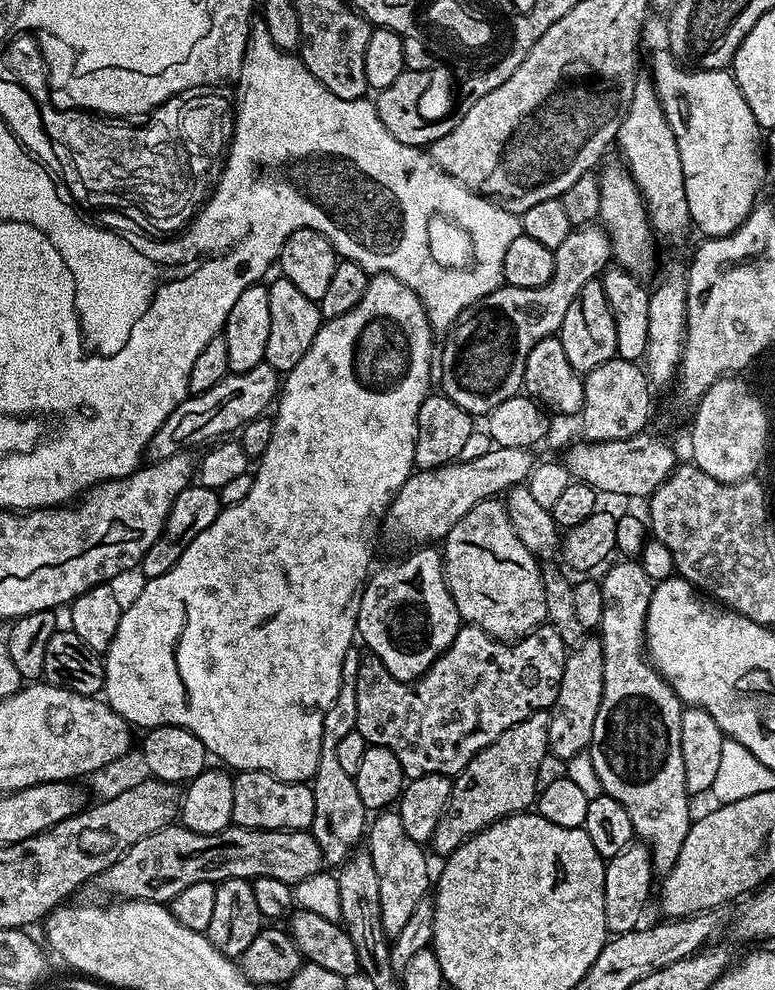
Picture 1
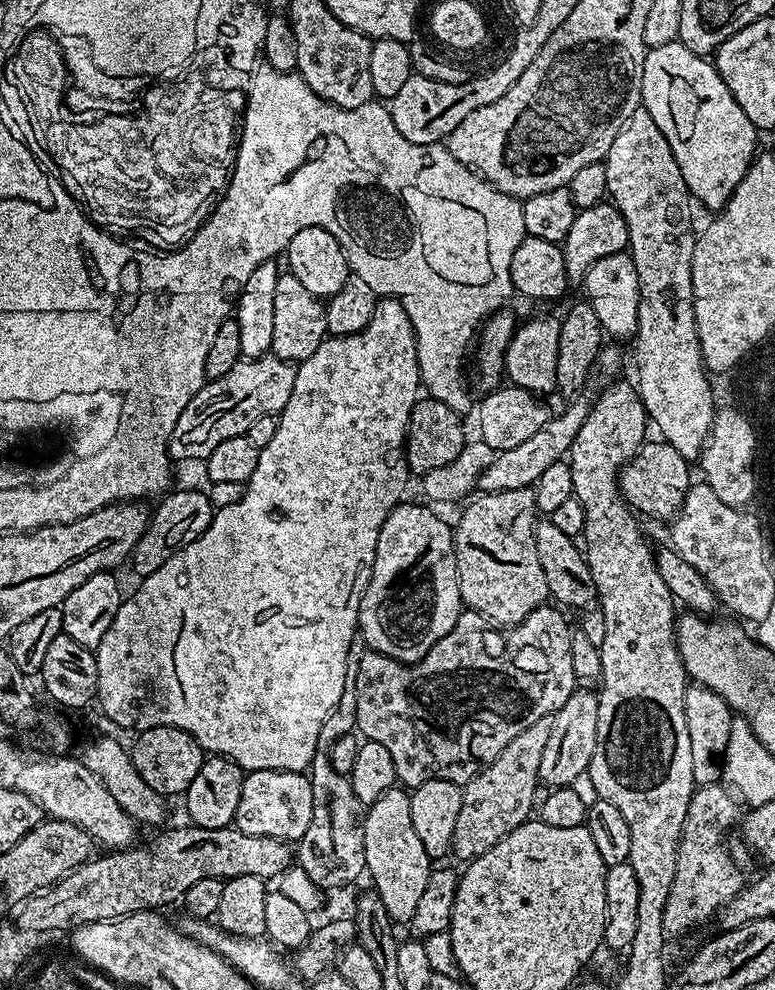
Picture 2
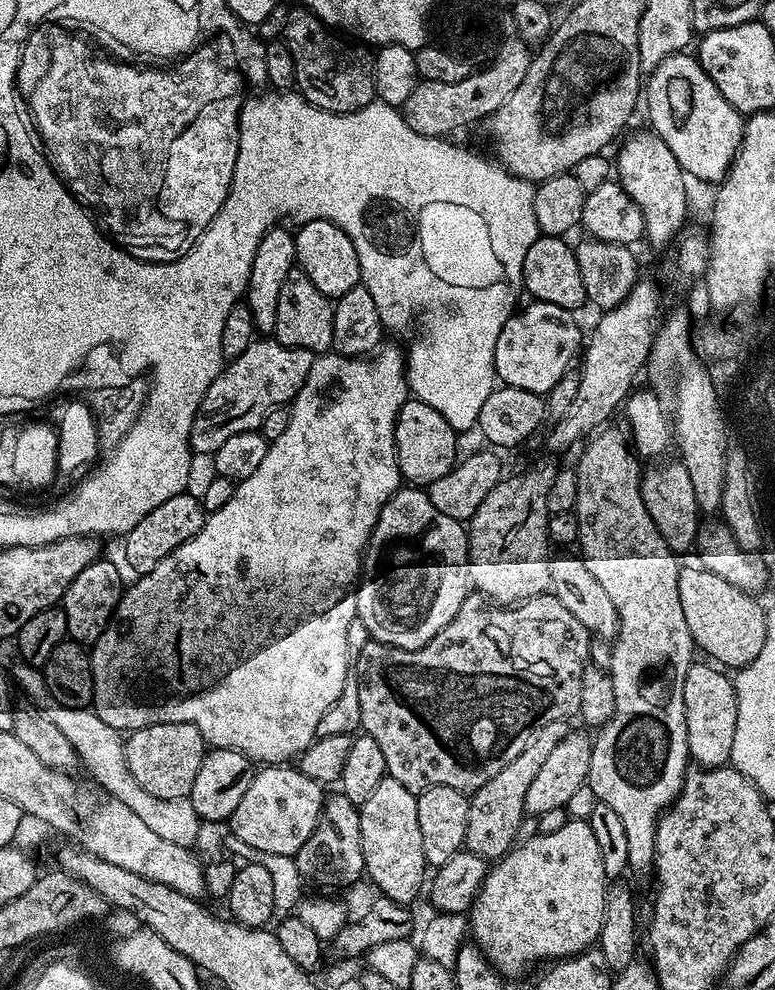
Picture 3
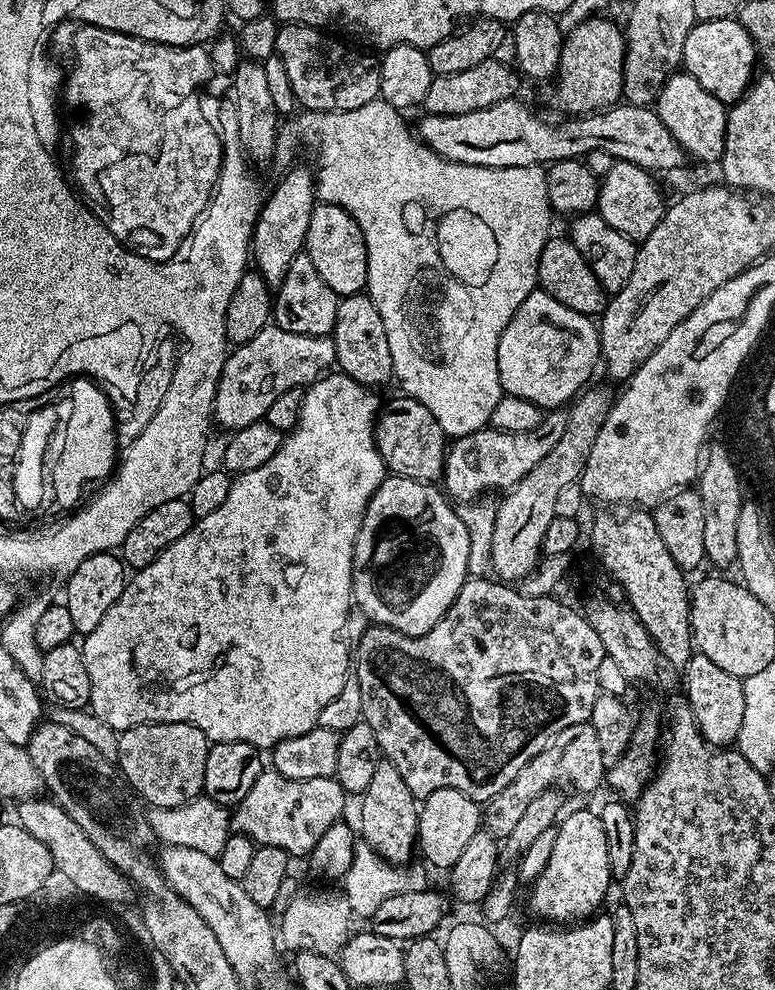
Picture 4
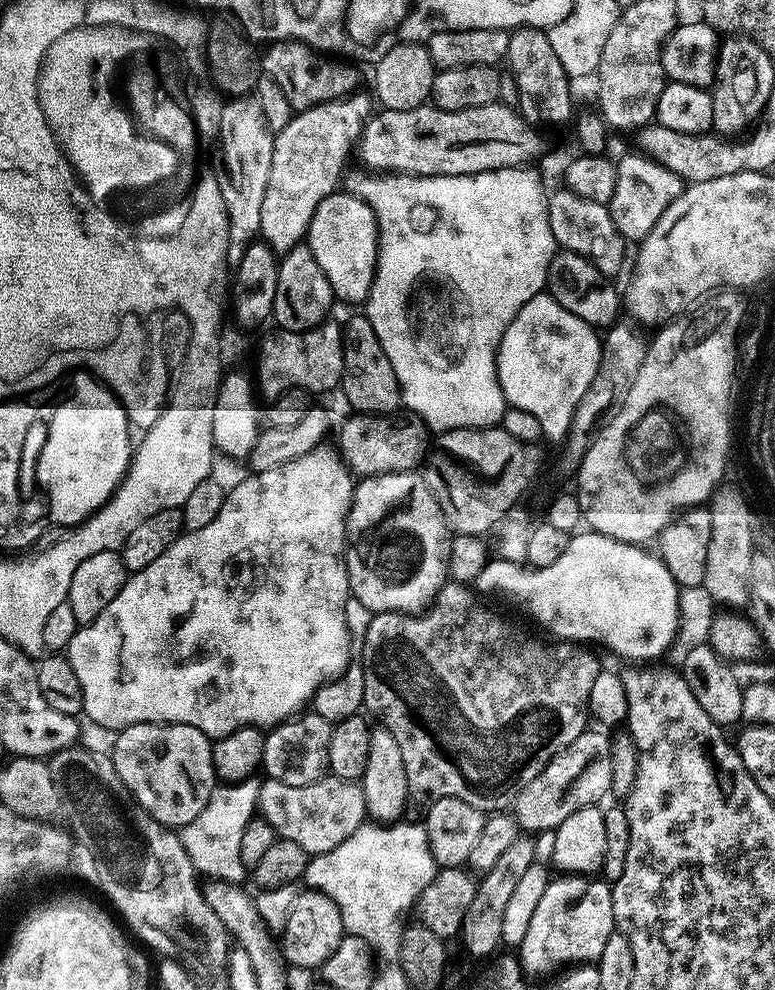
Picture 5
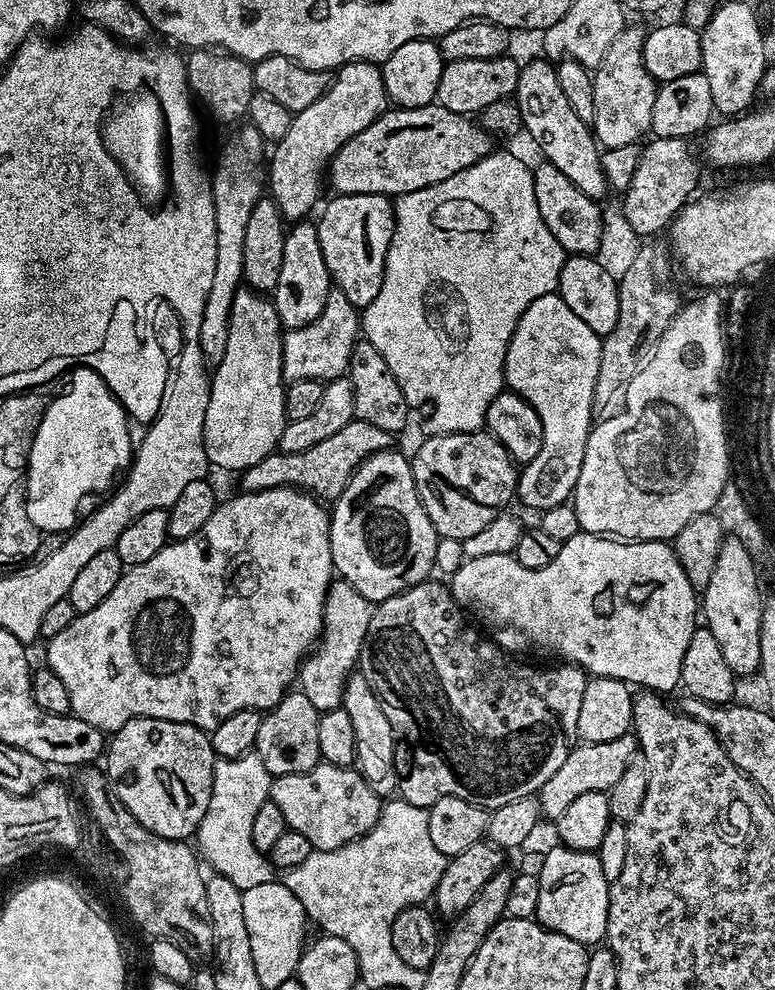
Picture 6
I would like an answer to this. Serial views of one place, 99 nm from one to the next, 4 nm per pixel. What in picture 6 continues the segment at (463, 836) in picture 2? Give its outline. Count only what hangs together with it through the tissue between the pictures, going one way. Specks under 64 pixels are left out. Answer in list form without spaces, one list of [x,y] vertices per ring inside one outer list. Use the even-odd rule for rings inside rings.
[[[632,734],[618,738],[614,742],[577,743],[569,751],[566,762],[562,762],[562,766],[558,766],[558,770],[554,770],[552,777],[540,787],[538,799],[541,813],[545,817],[558,818],[566,810],[566,806],[570,806],[570,802],[574,802],[574,798],[580,797],[581,794],[587,792],[611,792],[614,782],[618,782],[618,778],[622,778],[622,774],[626,774],[626,766],[630,766],[637,759],[637,756],[638,745],[635,735]]]

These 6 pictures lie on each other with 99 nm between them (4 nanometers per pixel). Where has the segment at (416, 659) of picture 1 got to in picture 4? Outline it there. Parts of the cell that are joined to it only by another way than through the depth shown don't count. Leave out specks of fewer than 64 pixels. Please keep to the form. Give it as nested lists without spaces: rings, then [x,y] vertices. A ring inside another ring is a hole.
[[[391,474],[385,475],[383,482],[378,486],[378,490],[370,498],[366,506],[366,514],[362,518],[362,526],[358,530],[358,538],[354,546],[354,558],[352,559],[352,599],[357,609],[361,608],[369,616],[373,625],[381,628],[393,628],[407,636],[421,636],[426,634],[441,620],[450,610],[450,606],[458,598],[465,580],[469,579],[467,568],[467,558],[470,553],[470,539],[466,532],[466,526],[462,524],[457,509],[450,503],[449,497],[435,483],[423,484],[410,478],[402,478]]]

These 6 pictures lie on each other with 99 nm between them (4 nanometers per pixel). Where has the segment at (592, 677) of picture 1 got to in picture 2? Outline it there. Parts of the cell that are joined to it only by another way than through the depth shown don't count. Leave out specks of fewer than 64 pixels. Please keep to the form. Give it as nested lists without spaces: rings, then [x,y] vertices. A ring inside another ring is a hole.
[[[577,688],[565,705],[552,717],[549,741],[542,752],[539,778],[551,788],[569,787],[573,780],[585,775],[597,746],[599,695],[588,688]]]

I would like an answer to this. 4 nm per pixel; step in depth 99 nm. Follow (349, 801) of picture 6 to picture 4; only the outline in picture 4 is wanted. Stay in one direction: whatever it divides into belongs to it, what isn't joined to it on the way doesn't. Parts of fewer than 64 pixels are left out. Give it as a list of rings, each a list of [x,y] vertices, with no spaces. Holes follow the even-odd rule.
[[[265,770],[254,786],[250,786],[246,798],[234,805],[230,828],[233,833],[249,836],[253,844],[261,848],[274,846],[287,852],[289,857],[304,858],[314,850],[322,834],[344,816],[344,800],[346,794],[342,786],[331,776],[295,780],[275,770]]]

